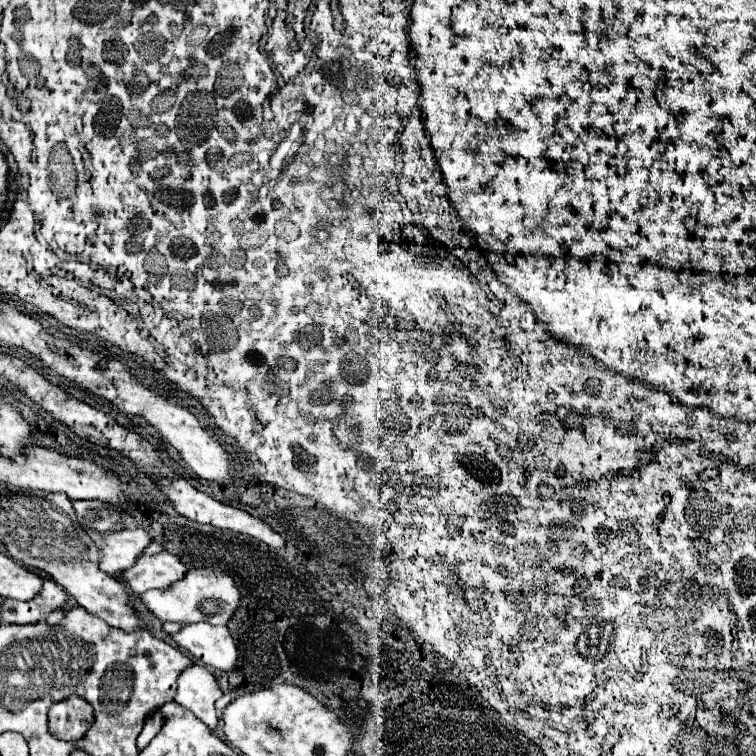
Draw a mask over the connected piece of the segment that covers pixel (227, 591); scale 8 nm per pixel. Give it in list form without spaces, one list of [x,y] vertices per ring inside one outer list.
[[[189,569],[187,575],[179,581],[175,581],[165,591],[151,589],[143,595],[139,595],[143,605],[161,621],[177,621],[181,625],[207,621],[211,625],[227,625],[233,611],[239,605],[239,591],[233,585],[233,579],[225,575],[221,569]]]

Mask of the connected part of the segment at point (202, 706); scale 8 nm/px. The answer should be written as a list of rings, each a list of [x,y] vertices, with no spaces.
[[[193,665],[179,675],[179,685],[175,693],[175,703],[183,709],[191,711],[197,719],[201,719],[211,731],[217,727],[215,701],[221,697],[221,689],[217,679],[201,665]]]

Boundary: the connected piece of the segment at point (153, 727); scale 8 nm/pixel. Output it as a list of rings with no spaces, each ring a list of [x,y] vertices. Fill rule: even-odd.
[[[159,711],[151,713],[151,715],[147,717],[147,723],[145,723],[145,727],[143,727],[139,739],[137,739],[137,747],[143,749],[147,743],[151,743],[151,739],[161,731],[161,727],[163,727],[163,715],[161,715]]]

